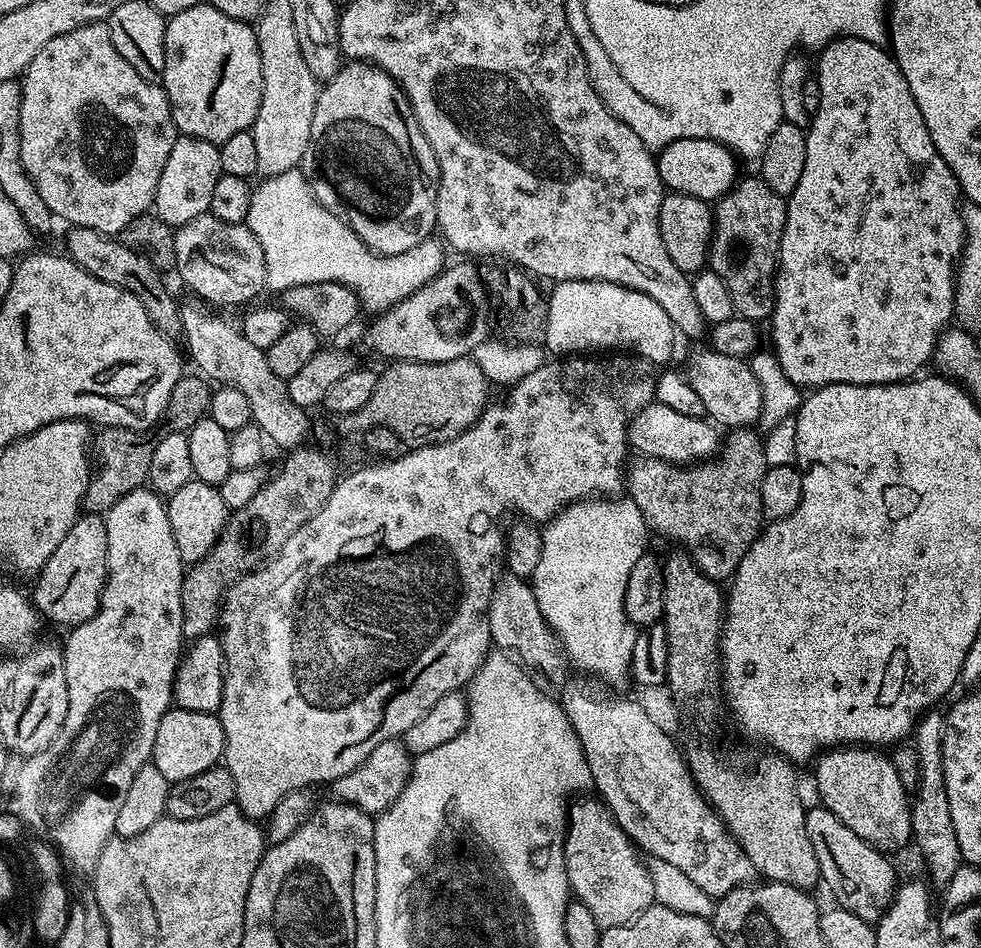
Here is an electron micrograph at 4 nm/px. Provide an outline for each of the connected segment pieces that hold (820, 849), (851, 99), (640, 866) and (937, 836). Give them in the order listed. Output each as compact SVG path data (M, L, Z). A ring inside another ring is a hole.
M823 806L809 807L806 811L806 834L810 837L810 846L814 846L814 858L818 858L820 878L823 887L832 891L837 905L850 914L858 914L867 924L875 925L888 911L888 903L898 887L896 872L885 853L870 846L838 814Z
M839 36L819 49L818 56L820 61L814 64L814 78L820 87L820 105L806 132L806 166L802 166L802 178L798 178L798 186L794 186L792 195L786 200L788 209L780 243L774 303L780 308L818 308L820 314L814 314L814 324L804 322L804 318L802 324L784 322L782 318L778 322L778 330L770 330L770 348L781 364L782 373L801 390L825 388L827 384L898 384L913 379L921 371L919 368L935 357L936 341L954 320L957 268L964 250L960 183L954 178L950 166L946 166L936 152L930 130L926 130L926 122L922 118L922 110L918 110L918 102L914 102L914 94L910 94L910 86L891 51L862 38Z
M591 799L580 800L576 805L573 803L568 809L568 823L564 834L564 865L571 895L582 901L601 930L633 924L647 908L656 903L654 882L650 878L647 863L642 859L641 853L618 826L608 807L599 799Z
M928 710L916 722L914 741L916 740L916 760L920 763L920 785L916 788L916 796L911 797L912 840L928 867L927 879L937 886L943 886L954 878L954 874L962 866L958 838L954 834L954 822L950 822L950 804L946 802L946 784L942 774L942 734L944 733L943 711Z

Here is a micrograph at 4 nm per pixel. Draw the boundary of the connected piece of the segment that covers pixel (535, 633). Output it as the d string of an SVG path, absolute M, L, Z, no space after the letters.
M511 574L501 575L488 603L488 621L492 644L497 649L511 654L525 669L537 668L548 680L563 678L566 656L560 637L545 622L542 610L538 610L538 598L534 598L531 583Z

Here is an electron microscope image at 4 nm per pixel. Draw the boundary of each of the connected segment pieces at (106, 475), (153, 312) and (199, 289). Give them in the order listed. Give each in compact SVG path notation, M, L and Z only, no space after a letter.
M199 374L191 375L181 375L170 394L170 402L164 413L161 414L155 428L148 428L145 432L130 430L129 428L109 428L107 426L99 429L98 440L104 443L104 448L108 453L102 460L101 468L97 472L95 469L94 475L88 481L86 508L89 513L107 513L108 508L114 506L114 502L118 502L118 498L122 498L122 494L128 494L130 490L135 488L145 487L150 470L150 457L154 455L158 442L162 442L162 438L166 434L188 433L198 421L207 417L213 389L205 377Z
M75 226L69 227L67 231L68 237L65 238L64 244L68 247L68 259L82 266L86 274L94 274L94 278L110 282L110 286L118 286L134 294L134 298L142 302L142 310L146 310L150 322L154 322L156 329L164 336L176 338L181 335L180 304L172 297L171 290L164 285L165 277L154 266L150 266L148 259L142 258L138 250L130 250L130 246L123 244L119 238L103 236L101 232Z
M205 214L179 225L175 229L175 233L175 271L180 272L185 286L190 291L197 292L200 295L197 297L203 303L209 306L217 306L216 304L244 304L243 306L248 306L255 301L252 299L260 291L265 291L268 282L266 278L266 258L262 254L262 246L258 242L258 238L248 228L247 223L222 222L222 218L214 218L211 214Z

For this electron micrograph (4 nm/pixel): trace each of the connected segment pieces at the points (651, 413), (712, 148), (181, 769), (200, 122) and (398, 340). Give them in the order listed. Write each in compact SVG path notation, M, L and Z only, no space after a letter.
M655 402L633 414L627 430L628 447L633 453L650 460L665 460L681 466L699 464L715 457L722 443L721 433L713 421L704 416L678 414L678 410L670 410L670 406Z
M682 138L678 142L670 142L659 149L656 165L660 180L665 189L681 192L699 200L715 202L725 196L738 179L736 173L738 157L725 144L719 144L706 138Z
M173 706L166 714L162 714L162 722L158 722L158 734L154 734L150 762L170 785L174 785L186 778L194 778L194 774L217 767L223 754L224 735L219 715Z
M197 2L194 6L190 6L190 10L182 10L182 14L171 17L171 19L165 23L164 53L166 54L166 62L164 63L162 87L164 93L168 95L168 101L172 107L172 117L176 123L177 133L185 136L193 136L199 140L205 140L206 142L219 146L222 142L226 142L226 138L251 129L253 122L256 120L258 106L262 98L262 62L260 61L260 51L258 50L258 42L256 41L256 30L251 23L235 20L226 14L222 14L222 10L218 10L211 2Z
M464 262L468 264L452 264L449 263L443 272L439 272L434 279L426 286L422 286L418 290L414 290L414 294L410 294L402 302L395 304L393 308L387 308L385 312L379 313L375 317L376 320L368 328L368 344L380 356L385 356L385 361L395 362L398 360L409 360L410 362L450 362L454 358L462 358L463 356L471 357L474 346L478 346L478 342L489 339L488 320L484 317L484 288L480 285L480 276L476 273L475 263Z

